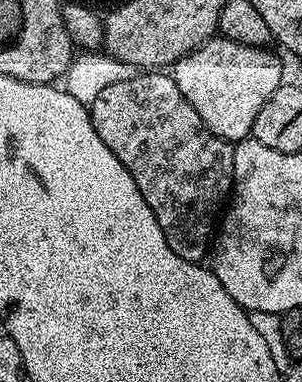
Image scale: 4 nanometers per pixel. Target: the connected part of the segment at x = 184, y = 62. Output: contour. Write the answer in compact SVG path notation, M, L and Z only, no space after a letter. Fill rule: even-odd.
M211 38L186 56L181 56L172 66L172 75L176 86L180 86L180 94L192 102L192 110L204 118L204 126L208 126L212 134L237 142L247 139L253 133L256 114L260 114L264 102L268 102L268 98L272 98L272 94L276 94L276 90L284 83L282 64L277 54L270 51L269 47L244 46L240 42Z

